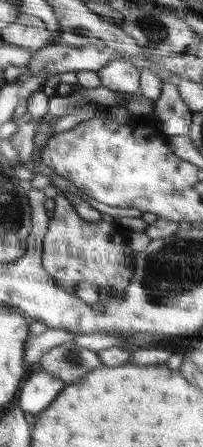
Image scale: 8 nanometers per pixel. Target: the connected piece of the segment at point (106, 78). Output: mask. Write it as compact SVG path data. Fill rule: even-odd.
M125 57L114 59L97 71L101 87L125 94L139 94L140 71Z

